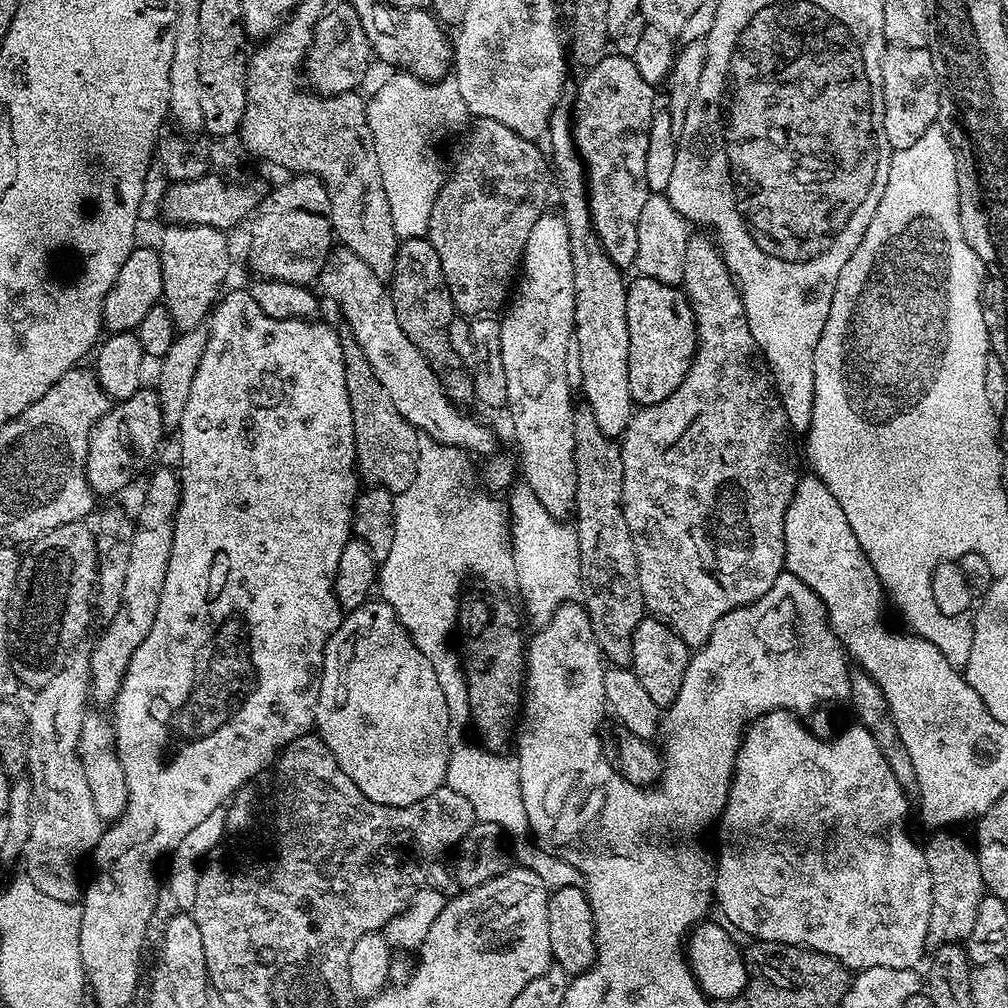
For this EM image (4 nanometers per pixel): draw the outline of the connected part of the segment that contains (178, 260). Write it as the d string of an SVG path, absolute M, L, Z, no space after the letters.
M173 224L163 229L158 251L162 262L162 303L170 310L180 332L192 331L201 327L209 319L210 313L225 287L224 279L228 276L228 240L219 228L208 224Z

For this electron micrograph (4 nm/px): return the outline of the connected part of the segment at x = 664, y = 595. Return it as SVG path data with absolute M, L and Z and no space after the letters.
M696 230L691 233L686 242L685 272L682 281L682 291L692 304L692 313L696 319L696 353L690 362L690 370L686 370L686 378L682 378L682 386L670 394L662 402L654 406L640 406L633 411L632 421L624 431L620 453L622 454L622 498L620 505L626 518L626 526L632 535L640 585L644 595L645 609L653 617L668 624L686 642L689 649L695 650L705 644L718 622L730 610L753 604L785 571L784 566L784 519L786 506L790 506L790 498L800 481L802 456L796 453L794 433L788 427L786 410L782 410L782 402L776 394L776 383L772 381L772 370L764 361L764 355L754 342L754 334L750 334L750 326L746 322L744 298L736 287L736 279L730 274L726 262L720 253L720 245L707 231Z

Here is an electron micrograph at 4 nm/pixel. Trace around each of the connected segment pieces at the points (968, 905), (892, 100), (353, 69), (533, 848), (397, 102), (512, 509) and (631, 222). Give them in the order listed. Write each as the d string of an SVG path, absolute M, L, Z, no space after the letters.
M936 830L928 844L923 845L926 866L930 866L932 879L932 909L928 939L933 945L954 944L967 941L974 918L978 914L978 902L986 894L982 882L982 870L978 870L976 849L959 836L956 830Z
M894 44L882 54L882 94L884 95L884 129L893 150L914 146L922 134L937 123L940 115L940 79L934 70L934 58L927 48Z
M346 2L337 8L329 7L314 26L312 44L304 58L303 71L313 89L322 96L337 96L343 92L355 92L368 72L368 60L373 59L372 47L358 22L358 14Z
M453 743L451 745L446 770L447 788L462 794L462 798L470 802L479 823L496 824L505 837L513 836L516 839L514 856L515 859L516 856L520 859L517 860L519 867L529 868L548 889L565 888L571 884L579 885L581 878L578 870L574 870L574 866L562 862L556 856L551 856L549 852L544 851L529 839L530 829L526 818L526 806L522 802L520 771L516 759L508 757L507 760L507 755L497 754L495 751L488 751L475 743L472 744Z
M397 71L396 76L392 76L376 93L371 97L367 97L368 121L370 122L370 134L374 134L374 150L378 154L378 170L382 170L382 190L386 190L386 202L390 202L390 218L394 218L394 234L399 240L409 240L410 238L418 238L419 236L427 237L428 227L430 226L430 214L434 210L434 202L438 198L440 188L444 185L446 179L445 169L440 169L440 156L436 153L436 143L439 142L440 136L444 136L447 132L452 132L455 128L463 129L466 121L469 119L470 113L466 102L462 102L462 94L458 90L458 82L454 78L445 78L438 81L419 80L417 76L412 76L408 72Z
M527 486L519 487L513 487L512 497L506 500L512 530L514 584L520 587L527 623L529 620L533 629L539 630L563 604L581 595L580 551L575 527L568 525L567 528L564 522L549 514Z
M610 54L602 58L598 66L587 69L583 76L584 81L576 92L572 136L588 177L588 201L596 236L607 256L624 270L634 263L638 249L638 216L650 195L646 186L646 142L650 142L650 122L658 92L653 84L642 78L642 74L638 74L638 66L631 56Z

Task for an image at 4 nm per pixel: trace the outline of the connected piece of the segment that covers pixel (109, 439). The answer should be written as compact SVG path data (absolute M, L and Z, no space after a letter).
M142 386L129 400L113 403L90 434L86 474L97 497L104 498L122 491L155 458L164 435L166 429L155 387Z

